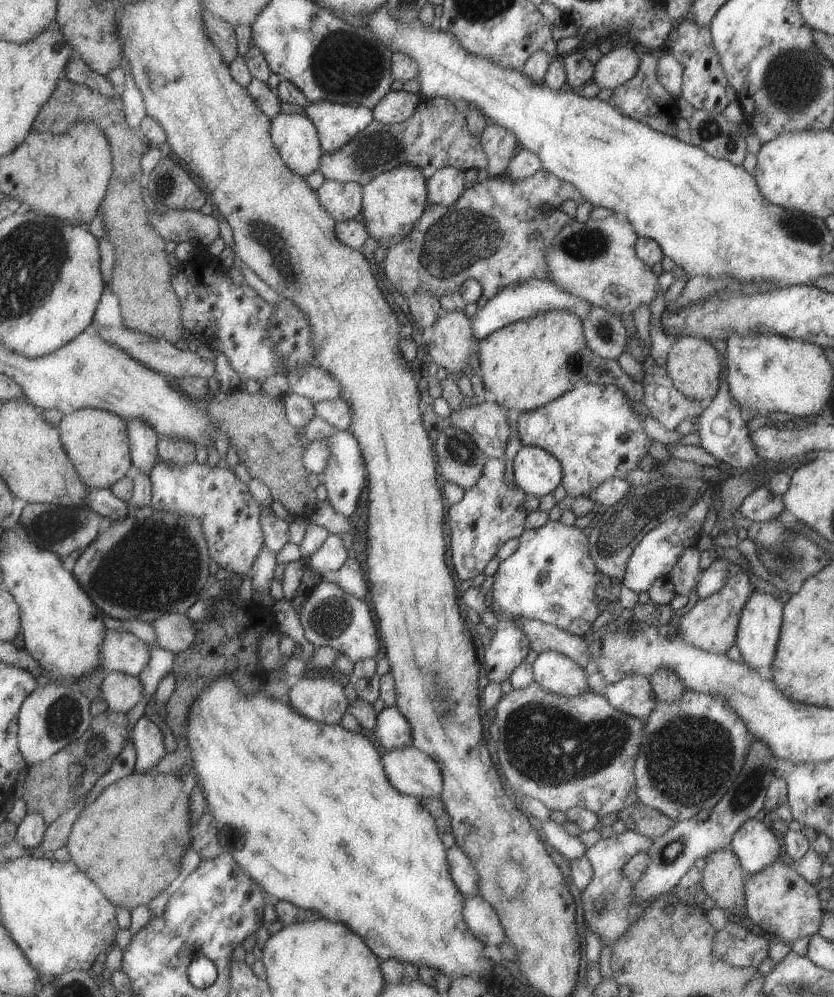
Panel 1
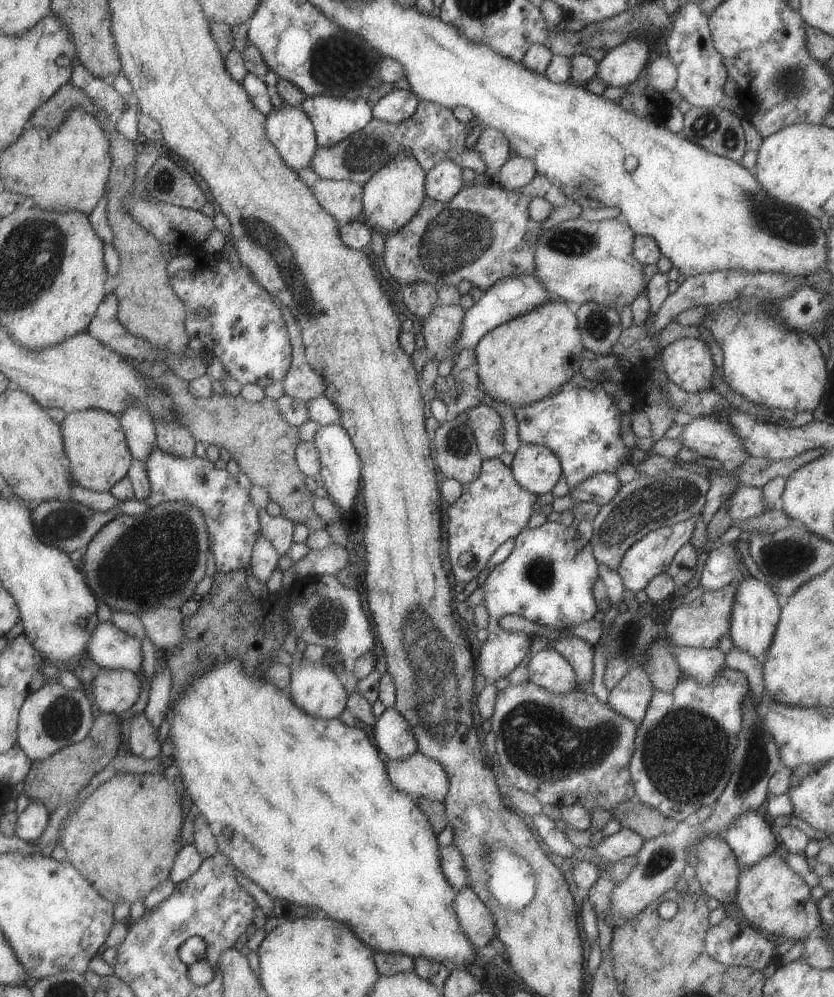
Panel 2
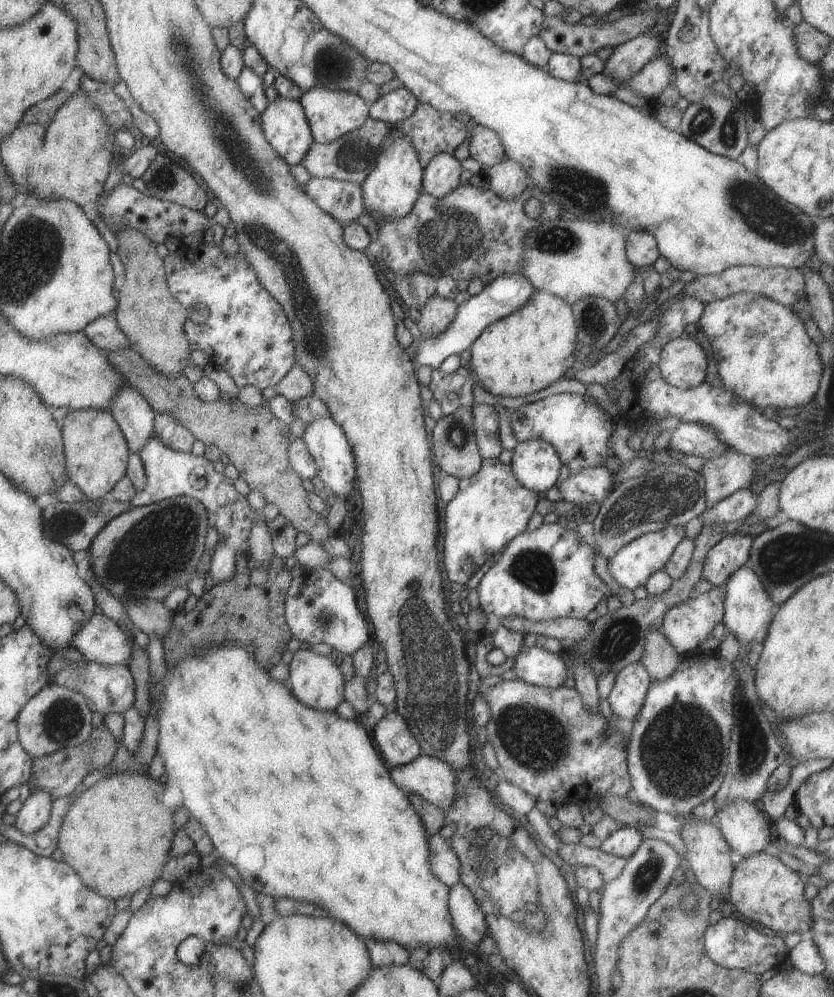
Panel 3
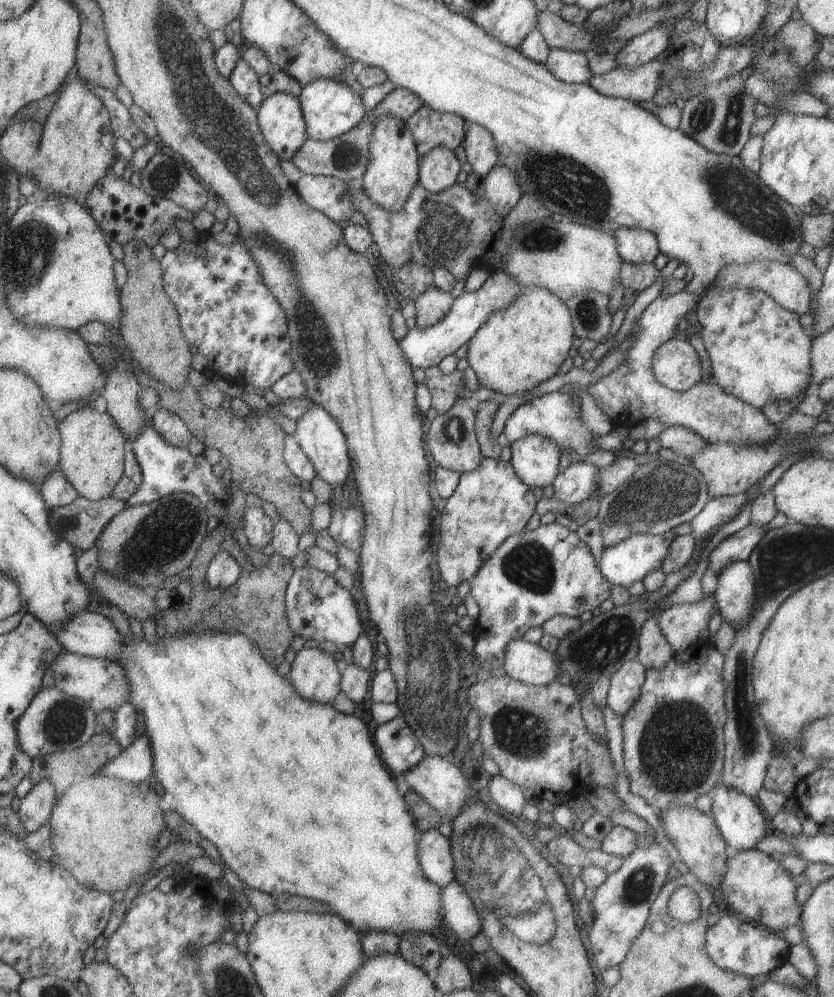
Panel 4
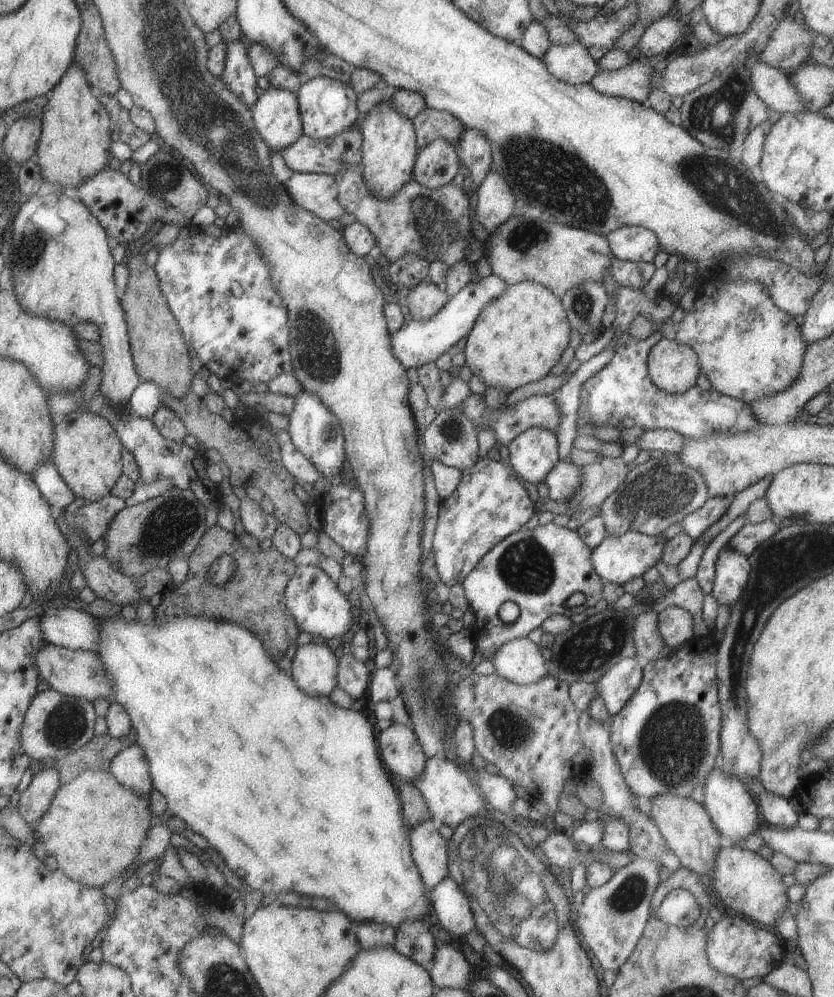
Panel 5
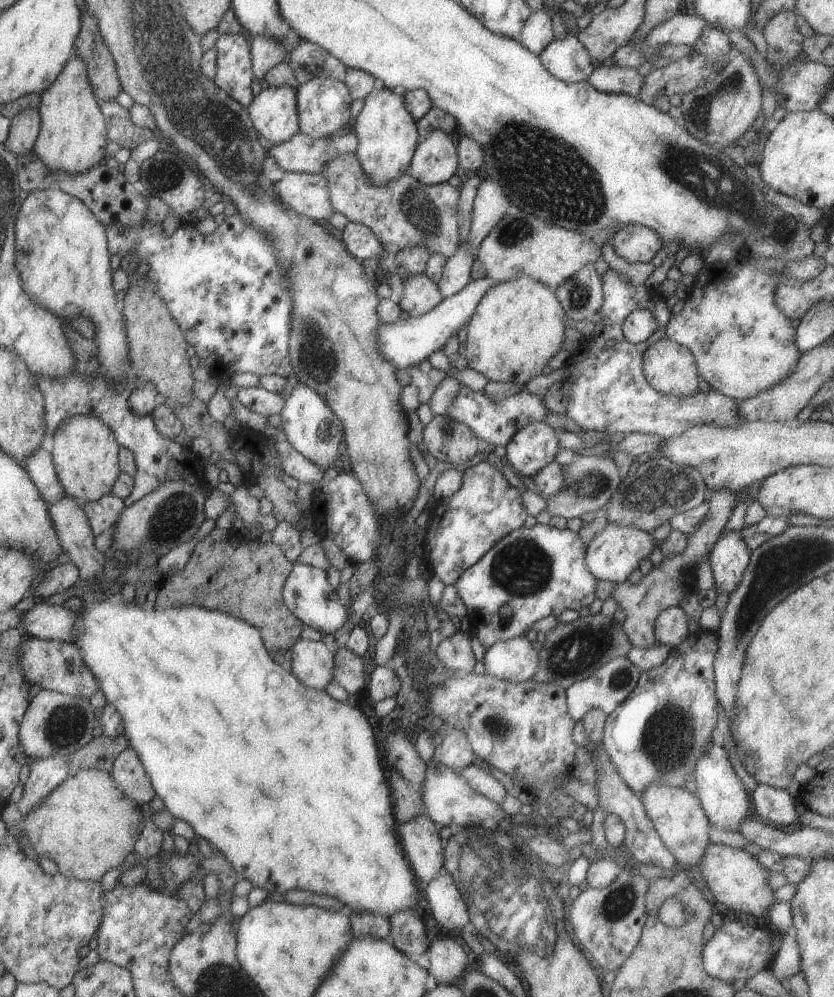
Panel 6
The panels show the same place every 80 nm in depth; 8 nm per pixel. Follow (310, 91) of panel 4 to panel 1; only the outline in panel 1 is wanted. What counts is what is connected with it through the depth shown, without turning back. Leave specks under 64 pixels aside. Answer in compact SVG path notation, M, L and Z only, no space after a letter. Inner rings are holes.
M314 102L304 108L316 128L323 153L337 152L374 118L367 107Z

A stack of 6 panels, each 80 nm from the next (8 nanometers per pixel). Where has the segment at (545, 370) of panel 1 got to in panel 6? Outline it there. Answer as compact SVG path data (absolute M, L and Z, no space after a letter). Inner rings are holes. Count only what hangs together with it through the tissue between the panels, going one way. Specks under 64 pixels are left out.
M519 276L515 280L496 283L483 294L483 298L479 300L471 318L465 324L463 356L467 359L467 367L482 374L489 381L511 382L524 387L533 376L540 375L549 358L560 351L566 328L563 316L561 304L554 296L554 292L529 276Z

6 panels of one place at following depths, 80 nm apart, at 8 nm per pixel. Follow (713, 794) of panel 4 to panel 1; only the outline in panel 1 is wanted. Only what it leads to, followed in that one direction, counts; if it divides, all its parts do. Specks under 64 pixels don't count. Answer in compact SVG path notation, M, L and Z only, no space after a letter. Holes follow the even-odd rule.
M746 820L730 842L745 874L755 874L779 858L779 842L761 821Z

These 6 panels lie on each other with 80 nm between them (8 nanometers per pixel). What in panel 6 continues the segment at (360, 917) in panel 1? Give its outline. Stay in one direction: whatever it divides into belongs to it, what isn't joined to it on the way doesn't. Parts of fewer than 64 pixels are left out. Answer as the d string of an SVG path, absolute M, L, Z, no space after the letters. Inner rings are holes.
M117 596L108 600L81 600L81 611L75 614L75 642L81 652L81 660L95 676L97 690L105 697L106 704L115 708L121 718L123 735L129 748L137 754L145 774L151 782L155 795L163 802L164 809L174 818L185 821L195 835L205 839L212 849L223 852L233 866L237 879L247 880L252 887L265 891L283 893L287 890L309 890L327 896L335 896L341 904L349 906L352 912L375 912L389 919L399 910L413 910L419 900L415 876L403 856L403 848L395 834L396 821L393 818L393 800L383 775L387 772L375 744L373 728L365 714L345 702L333 700L323 690L303 686L299 680L280 664L273 662L267 653L263 640L255 626L225 612L207 610L199 606L171 606L171 608L143 608L135 600L125 603Z

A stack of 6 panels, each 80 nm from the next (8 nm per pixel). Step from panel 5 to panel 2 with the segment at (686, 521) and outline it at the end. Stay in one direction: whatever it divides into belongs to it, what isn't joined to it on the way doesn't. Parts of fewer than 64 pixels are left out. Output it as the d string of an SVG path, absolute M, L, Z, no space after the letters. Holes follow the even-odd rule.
M739 483L727 500L728 511L732 520L743 520L751 516L759 516L768 511L768 506L762 495L762 488L745 487Z

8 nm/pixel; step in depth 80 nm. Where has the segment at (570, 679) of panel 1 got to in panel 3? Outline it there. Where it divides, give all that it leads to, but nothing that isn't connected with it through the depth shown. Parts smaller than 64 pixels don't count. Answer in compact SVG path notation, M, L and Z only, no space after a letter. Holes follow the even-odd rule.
M533 646L525 652L516 653L511 669L515 670L519 679L530 685L556 689L563 687L567 665L560 652L552 653Z

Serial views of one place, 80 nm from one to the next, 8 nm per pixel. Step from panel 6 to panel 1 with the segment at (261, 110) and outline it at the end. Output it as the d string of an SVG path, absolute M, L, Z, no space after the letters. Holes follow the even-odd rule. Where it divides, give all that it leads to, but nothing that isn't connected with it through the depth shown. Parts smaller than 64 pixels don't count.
M279 113L270 119L269 134L275 150L292 173L305 178L318 169L322 148L307 115Z

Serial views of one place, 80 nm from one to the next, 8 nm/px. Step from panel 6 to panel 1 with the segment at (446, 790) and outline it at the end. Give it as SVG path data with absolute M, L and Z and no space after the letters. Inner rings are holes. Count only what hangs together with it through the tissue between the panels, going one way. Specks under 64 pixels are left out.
M409 747L385 749L380 761L393 788L417 799L440 796L442 776L438 764L424 752Z

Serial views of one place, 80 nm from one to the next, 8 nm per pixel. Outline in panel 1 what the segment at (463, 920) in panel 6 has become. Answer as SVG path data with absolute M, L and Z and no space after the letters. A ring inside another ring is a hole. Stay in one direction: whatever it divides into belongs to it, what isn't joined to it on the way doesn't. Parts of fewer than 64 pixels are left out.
M464 895L463 918L473 936L486 945L506 942L500 920L494 908L477 895Z

